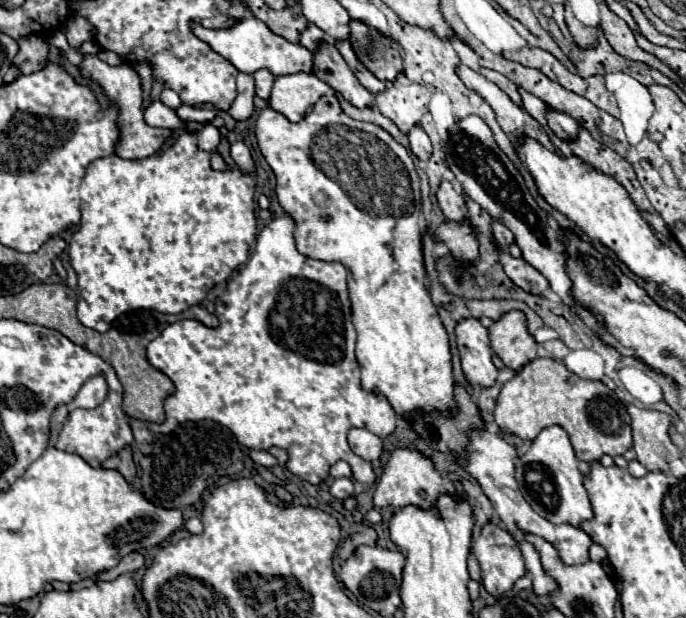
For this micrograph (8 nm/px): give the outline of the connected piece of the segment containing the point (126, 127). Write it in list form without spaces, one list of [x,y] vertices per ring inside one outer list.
[[[80,54],[82,62],[80,62],[80,74],[92,82],[96,82],[102,92],[112,100],[112,106],[118,108],[118,118],[116,124],[120,126],[120,142],[116,142],[116,154],[120,158],[130,158],[130,160],[138,160],[138,158],[146,158],[156,154],[162,144],[166,142],[166,138],[170,136],[170,130],[166,128],[152,128],[144,122],[142,116],[142,88],[140,88],[140,76],[128,66],[128,64],[120,64],[120,66],[108,66],[106,62],[102,62],[98,56],[92,54]]]

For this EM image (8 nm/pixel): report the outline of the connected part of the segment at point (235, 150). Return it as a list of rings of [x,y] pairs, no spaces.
[[[234,142],[232,144],[232,158],[236,162],[236,168],[244,170],[244,174],[254,174],[256,172],[256,164],[254,164],[252,154],[246,148],[244,142]]]

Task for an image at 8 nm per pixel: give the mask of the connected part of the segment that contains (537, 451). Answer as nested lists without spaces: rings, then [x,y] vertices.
[[[548,426],[532,440],[528,452],[516,460],[516,482],[524,500],[552,524],[572,524],[592,518],[592,508],[588,494],[582,484],[582,474],[578,470],[578,458],[570,444],[568,432],[560,426]]]

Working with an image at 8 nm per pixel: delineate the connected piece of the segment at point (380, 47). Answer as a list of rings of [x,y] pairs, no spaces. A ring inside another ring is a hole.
[[[350,22],[350,44],[358,56],[358,60],[384,82],[392,82],[402,70],[400,46],[388,36],[380,34],[376,28],[366,26],[364,22]]]

